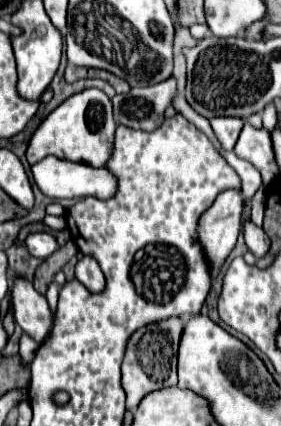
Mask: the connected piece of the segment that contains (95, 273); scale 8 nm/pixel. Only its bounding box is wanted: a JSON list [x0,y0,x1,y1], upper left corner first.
[76,255,104,293]

